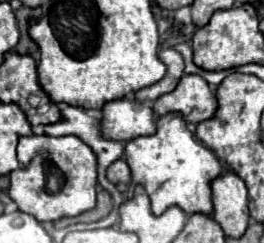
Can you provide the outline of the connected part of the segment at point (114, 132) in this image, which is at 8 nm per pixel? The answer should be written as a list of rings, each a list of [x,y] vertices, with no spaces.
[[[130,98],[110,100],[100,112],[100,130],[104,138],[128,142],[132,138],[156,132],[156,118],[148,102],[136,102]]]

